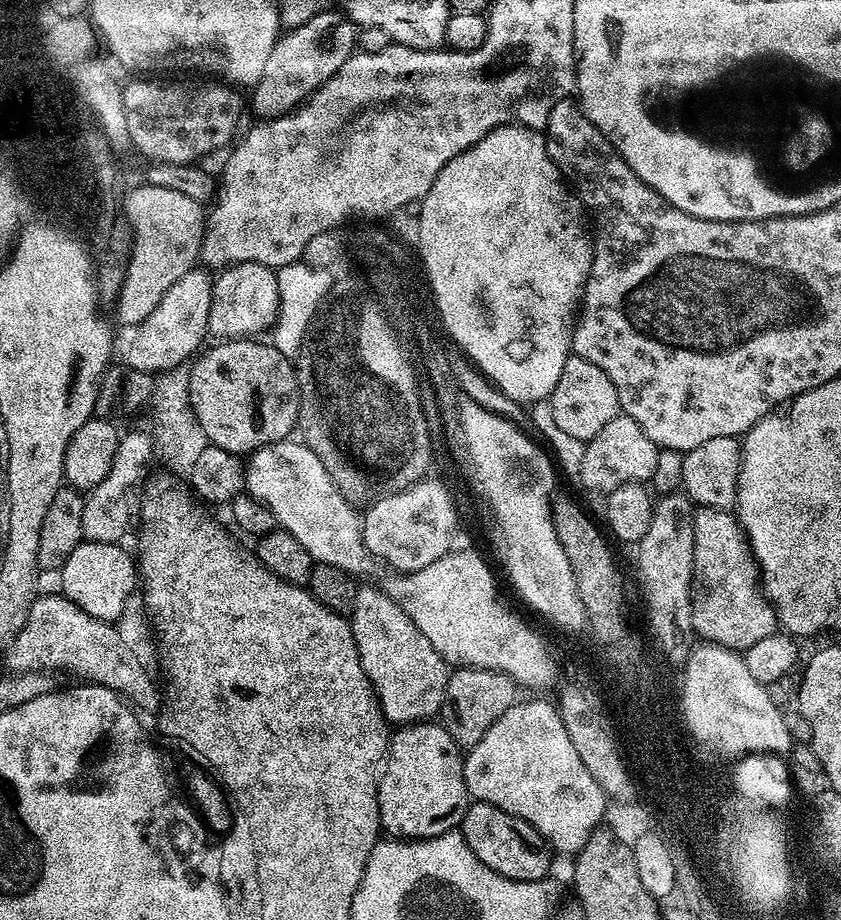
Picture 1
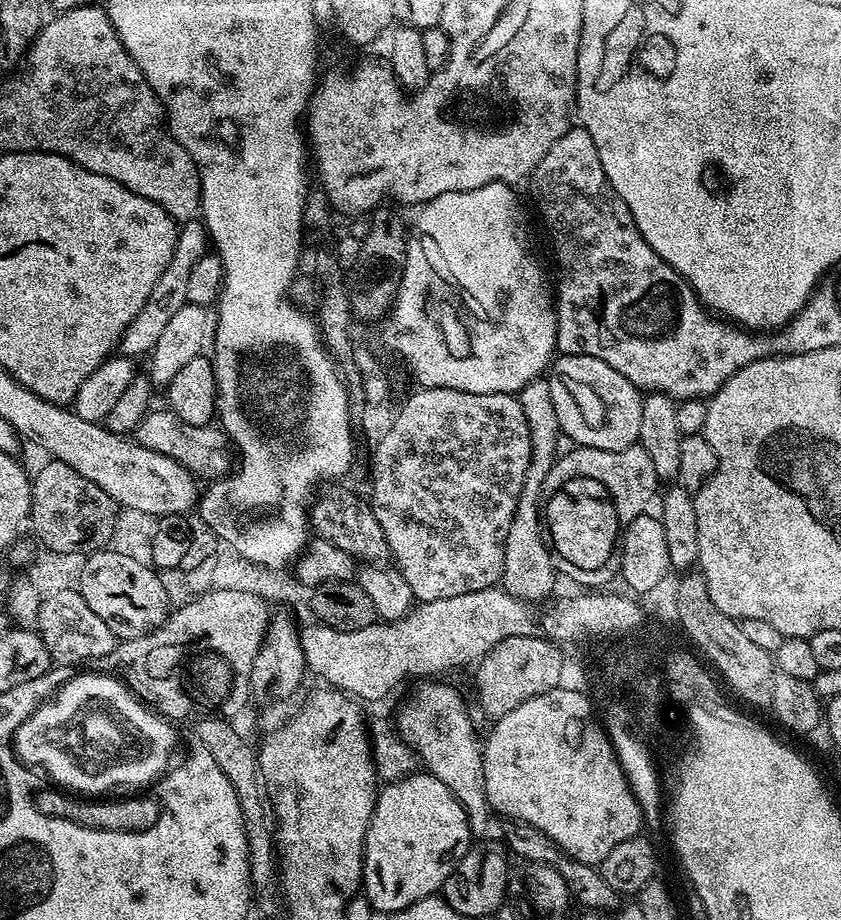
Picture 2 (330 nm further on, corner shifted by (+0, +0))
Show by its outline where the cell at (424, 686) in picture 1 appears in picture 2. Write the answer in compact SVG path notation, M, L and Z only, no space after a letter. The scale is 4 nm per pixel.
M436 682L421 683L424 685L397 710L394 727L426 771L458 798L462 810L466 810L473 837L480 842L487 841L491 837L488 835L492 832L494 813L486 798L481 733L480 736L476 733L463 698L448 684L432 683Z

